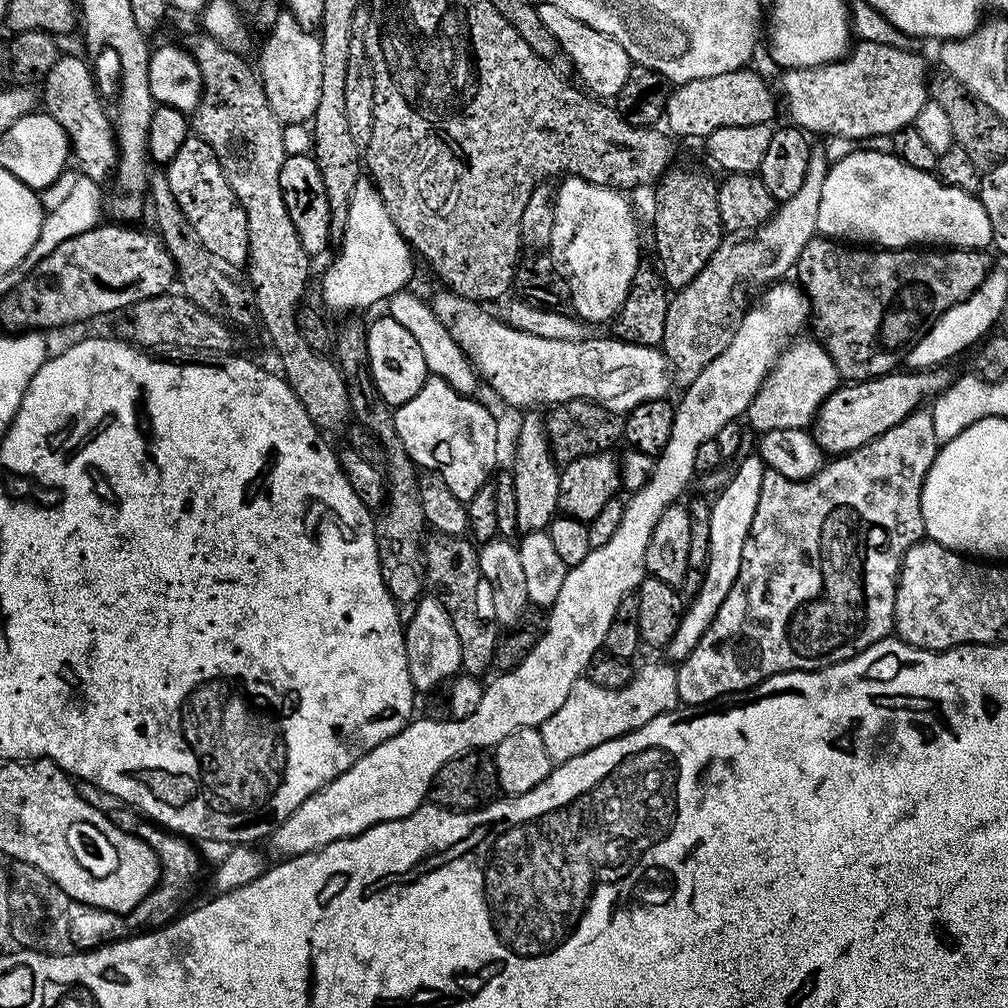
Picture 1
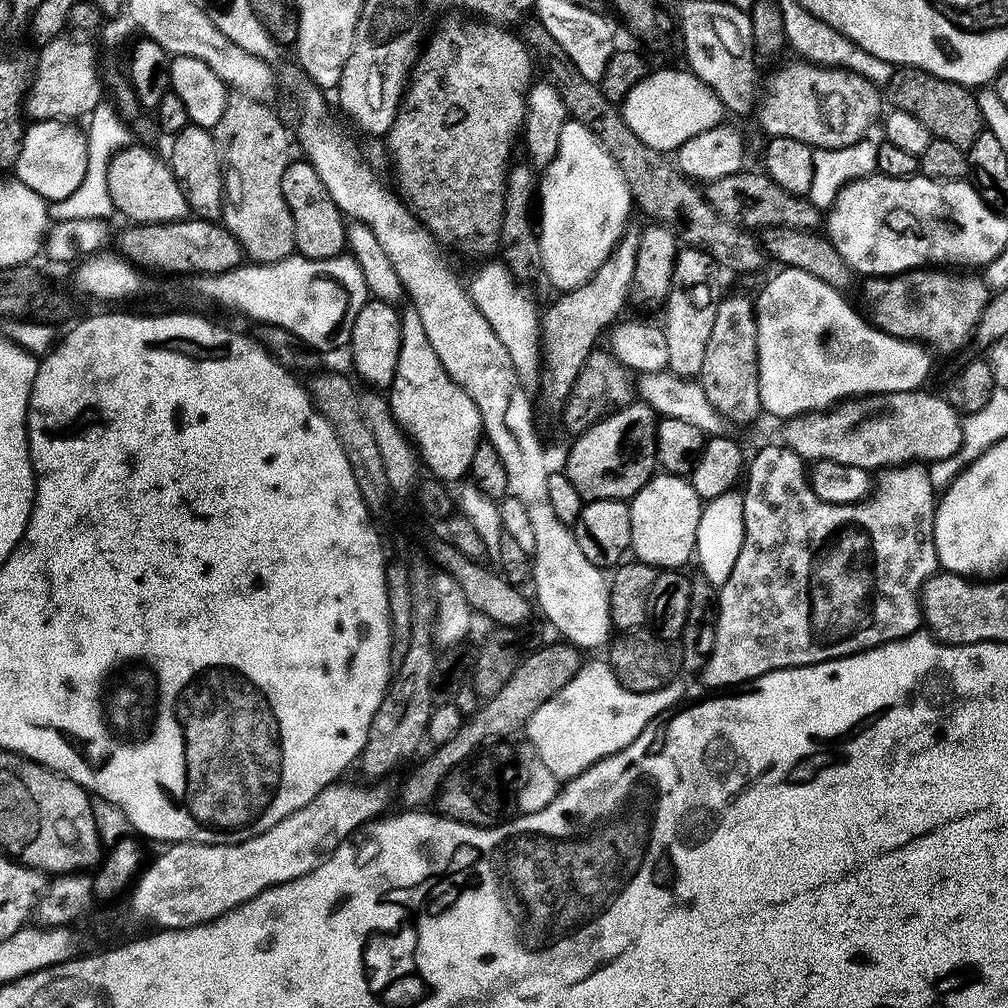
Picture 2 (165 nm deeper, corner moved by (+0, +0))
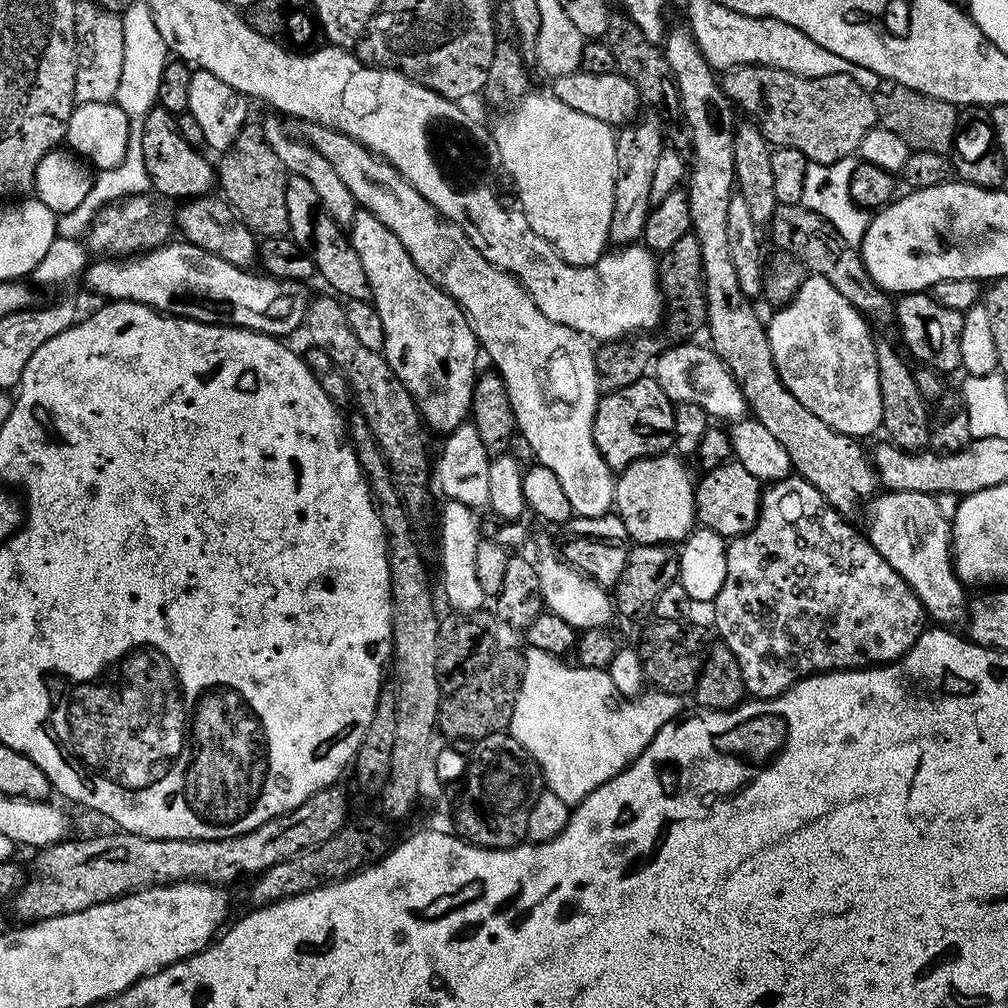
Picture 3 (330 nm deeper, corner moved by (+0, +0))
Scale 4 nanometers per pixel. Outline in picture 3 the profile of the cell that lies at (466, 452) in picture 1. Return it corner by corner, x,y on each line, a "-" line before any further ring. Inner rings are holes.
363,210
357,211
355,220
350,225
352,249
362,258
362,270
366,270
366,282
370,282
372,295
370,302
378,310
378,318
382,318
384,331
383,353
390,370
398,374
398,382
406,386
412,396
416,408
420,411
423,423
428,424
439,434
454,431
457,426
469,419
472,411
472,391
476,385
478,369
476,359
481,359
482,349
476,343
476,335
466,318
466,314
456,304
450,294
446,294
406,254
406,246
398,242
398,238
374,214

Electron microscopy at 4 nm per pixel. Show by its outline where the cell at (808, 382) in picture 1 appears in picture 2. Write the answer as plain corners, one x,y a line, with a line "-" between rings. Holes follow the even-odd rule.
925,389
914,391
884,392
867,398
841,401
832,409
810,412
802,416
789,417
783,424
781,441
808,462
830,460
842,465
858,466
874,472
898,464
925,462
952,457
961,448
963,419
956,408
943,395
936,396

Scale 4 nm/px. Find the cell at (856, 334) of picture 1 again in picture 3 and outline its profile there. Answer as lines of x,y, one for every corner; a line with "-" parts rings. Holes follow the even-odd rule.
927,291
905,292
895,301
894,324
900,327
900,336
904,339
903,347
908,347
907,355
917,365
931,368
937,374
957,371
962,358
963,315
946,306
942,306

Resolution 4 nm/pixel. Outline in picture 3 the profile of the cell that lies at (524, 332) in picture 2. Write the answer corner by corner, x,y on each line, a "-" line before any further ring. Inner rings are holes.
311,122
303,125
303,139
314,146
334,166
338,178
346,182
346,190
354,194
357,205
363,211
374,214
386,230
390,230
406,246
406,254
430,278
430,282
437,284
450,298
456,300
457,306
466,314
470,326
476,335
476,343
480,345
483,355
489,356
496,365
495,371
502,378
506,390
510,394
510,406
514,410
514,418
519,435
524,435
528,448
533,452
535,463
546,466
558,477
558,482
570,502
576,516
606,516
613,511
616,486
614,473
606,466
606,462
598,454
598,446
594,446
594,414
599,402
602,389
600,376
596,373
596,354
589,337
581,332
575,332
570,326
562,326
550,322
542,310
531,298
522,285
508,272
503,272
498,266
486,262
482,254
466,238
466,234
456,224
443,219
440,213
398,174
388,164
381,160
375,152
362,147
357,140
342,134
333,128
325,128
323,124

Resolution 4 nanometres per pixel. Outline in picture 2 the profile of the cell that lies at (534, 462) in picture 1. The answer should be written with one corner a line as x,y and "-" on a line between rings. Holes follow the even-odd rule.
625,231
614,246
610,258
602,262
602,266
586,283
577,288
561,291
557,295
560,297
548,309
543,309
540,318
542,367
538,387
546,407
563,409
564,401
572,392
574,378
578,378
586,358
597,347
596,339
600,335
603,337
609,326
615,325
621,319
620,311
623,310
628,296
630,300
633,295
634,258
638,258
639,241
639,231

